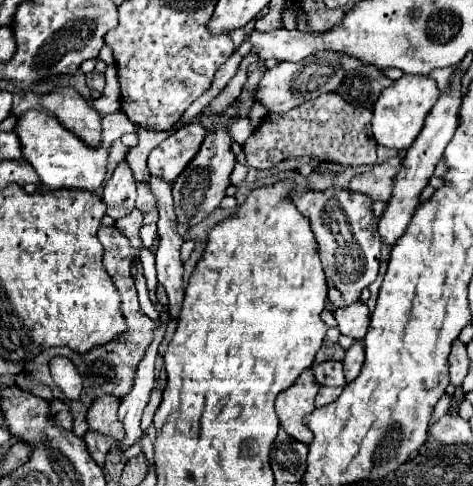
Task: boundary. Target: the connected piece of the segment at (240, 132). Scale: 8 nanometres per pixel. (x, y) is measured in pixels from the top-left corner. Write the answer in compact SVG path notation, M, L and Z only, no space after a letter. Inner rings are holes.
M243 118L229 124L229 133L231 134L231 137L240 145L245 143L245 141L252 135L254 130L255 129L252 127L248 118Z

